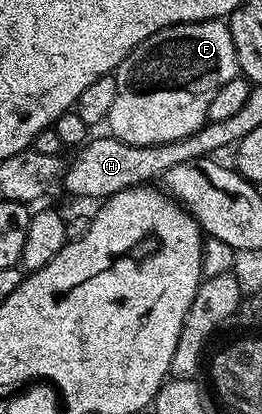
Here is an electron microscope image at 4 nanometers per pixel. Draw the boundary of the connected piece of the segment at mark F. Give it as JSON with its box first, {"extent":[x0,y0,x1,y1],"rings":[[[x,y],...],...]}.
{"extent":[108,20,239,144],"rings":[[[222,20],[209,22],[182,22],[178,26],[165,26],[160,32],[148,36],[118,65],[113,76],[116,80],[116,101],[108,119],[109,133],[128,144],[164,144],[192,136],[208,121],[208,104],[228,80],[239,77],[236,48],[232,44],[229,25]]]}

